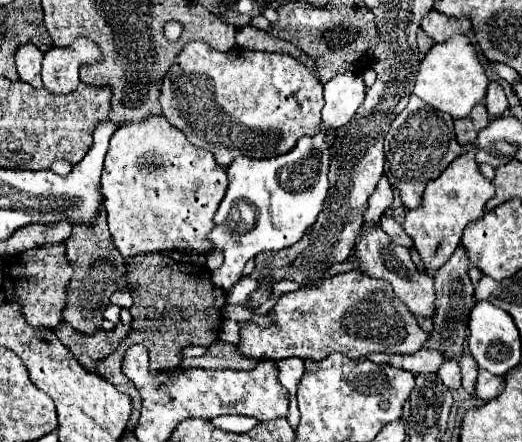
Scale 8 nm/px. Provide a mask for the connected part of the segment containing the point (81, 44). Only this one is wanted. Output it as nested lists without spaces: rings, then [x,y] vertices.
[[[78,37],[68,47],[52,47],[42,61],[44,87],[54,95],[74,93],[80,85],[78,73],[82,65],[94,65],[102,61],[100,47],[88,39]]]

